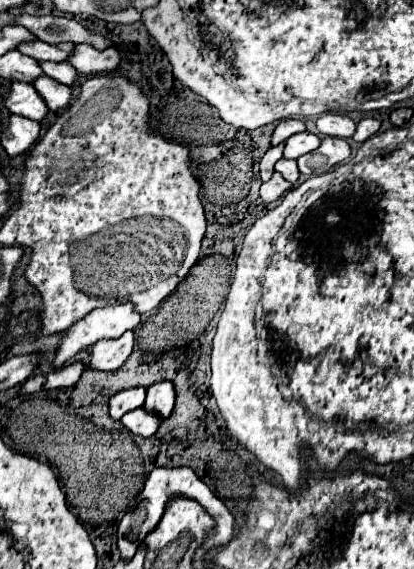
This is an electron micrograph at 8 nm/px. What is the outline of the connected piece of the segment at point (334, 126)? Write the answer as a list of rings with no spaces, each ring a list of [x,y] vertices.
[[[327,113],[317,119],[317,129],[321,135],[349,139],[355,133],[355,121],[349,115],[341,113]]]

